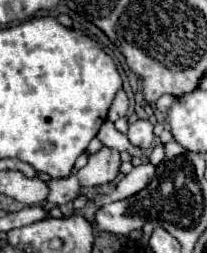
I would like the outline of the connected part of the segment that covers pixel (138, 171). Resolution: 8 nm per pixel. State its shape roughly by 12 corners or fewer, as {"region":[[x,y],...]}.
{"region":[[153,164],[135,166],[121,178],[115,192],[98,195],[92,203],[100,208],[141,192],[155,176]]}

